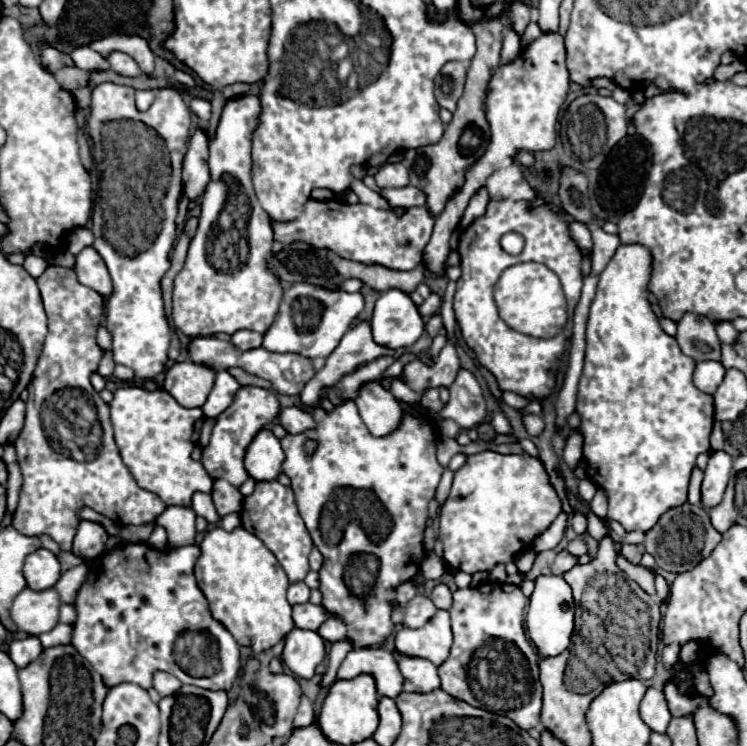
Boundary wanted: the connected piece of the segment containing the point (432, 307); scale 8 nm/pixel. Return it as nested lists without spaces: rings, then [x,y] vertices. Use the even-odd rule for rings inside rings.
[[[430,294],[430,296],[418,306],[418,312],[420,312],[424,318],[434,316],[438,310],[440,310],[440,298],[438,298],[436,294]]]

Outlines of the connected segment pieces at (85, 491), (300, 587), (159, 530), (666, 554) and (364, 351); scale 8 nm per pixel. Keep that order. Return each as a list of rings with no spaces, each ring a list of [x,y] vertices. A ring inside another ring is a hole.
[[[48,266],[46,272],[36,282],[48,316],[48,336],[44,340],[34,376],[28,384],[30,396],[26,400],[26,422],[20,436],[14,442],[24,482],[20,488],[20,502],[12,526],[26,536],[48,534],[58,542],[62,550],[70,550],[80,522],[76,516],[78,508],[90,506],[104,514],[106,518],[114,520],[116,524],[146,524],[154,522],[162,514],[164,502],[156,494],[142,490],[130,476],[128,468],[122,464],[118,446],[114,442],[108,406],[104,404],[104,422],[100,422],[92,400],[96,392],[88,376],[96,370],[98,360],[102,356],[102,348],[96,344],[96,328],[100,324],[104,296],[80,284],[72,268]]]
[[[304,582],[290,584],[290,588],[288,588],[288,602],[290,604],[302,604],[302,602],[308,602],[308,598],[310,598],[310,588]]]
[[[156,526],[154,532],[152,532],[152,536],[150,536],[150,540],[148,540],[148,544],[154,546],[154,548],[164,548],[168,544],[166,538],[168,538],[166,536],[166,528],[164,526]]]
[[[686,502],[678,508],[668,510],[658,520],[658,524],[646,532],[644,548],[648,554],[652,554],[656,558],[658,568],[680,574],[680,572],[692,570],[700,560],[710,556],[710,552],[716,548],[720,538],[722,538],[720,532],[710,524],[708,512],[702,506],[694,506],[694,504]]]
[[[360,320],[346,332],[346,336],[340,340],[338,348],[326,358],[322,372],[318,372],[304,386],[304,390],[300,394],[302,404],[304,406],[318,404],[320,396],[324,394],[322,388],[326,388],[326,384],[334,384],[334,380],[338,380],[338,376],[342,376],[342,372],[352,372],[354,368],[358,368],[358,364],[366,364],[384,354],[394,354],[394,350],[378,346],[372,338],[370,322]]]

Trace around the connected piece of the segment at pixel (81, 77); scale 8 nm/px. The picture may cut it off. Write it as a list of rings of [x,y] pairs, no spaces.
[[[60,68],[54,78],[58,80],[58,84],[66,90],[74,90],[74,88],[80,88],[80,86],[86,86],[88,82],[88,72],[86,70],[80,70],[80,68]]]

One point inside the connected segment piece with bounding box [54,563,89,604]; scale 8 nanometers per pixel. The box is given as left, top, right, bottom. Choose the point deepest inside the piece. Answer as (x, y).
(71, 580)

